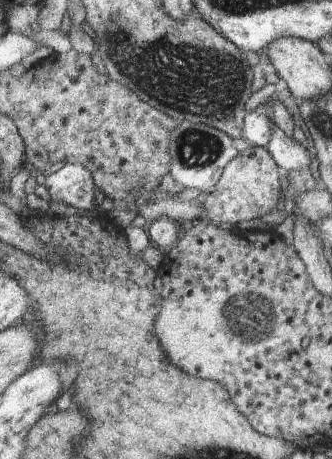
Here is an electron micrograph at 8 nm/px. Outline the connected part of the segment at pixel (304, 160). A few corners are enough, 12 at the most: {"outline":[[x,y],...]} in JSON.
{"outline":[[273,122],[267,148],[280,167],[309,170],[311,157]]}

